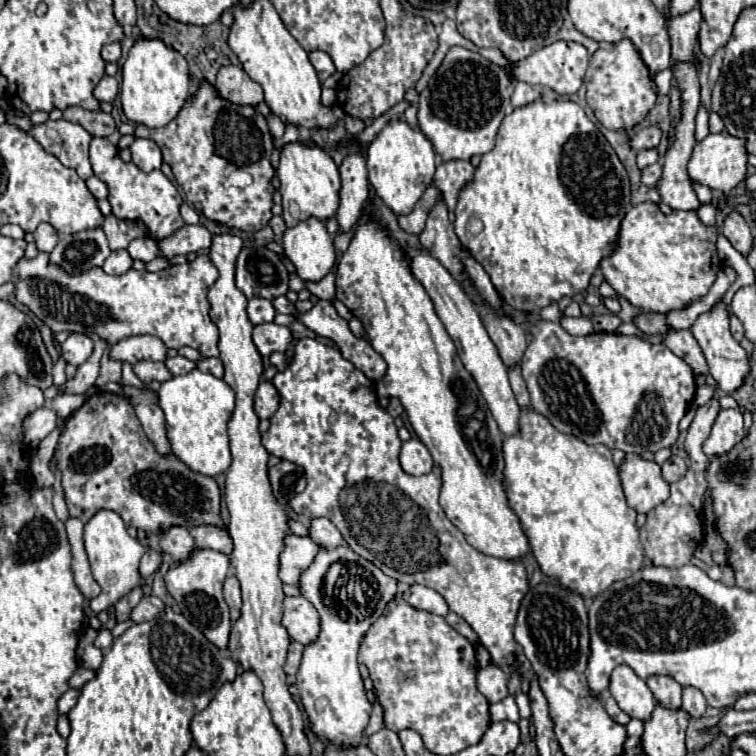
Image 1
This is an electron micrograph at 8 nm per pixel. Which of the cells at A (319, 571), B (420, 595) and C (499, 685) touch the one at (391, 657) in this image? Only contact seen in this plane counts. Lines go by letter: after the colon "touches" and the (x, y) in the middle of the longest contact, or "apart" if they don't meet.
A: touches (371, 625)
B: touches (418, 608)
C: touches (479, 690)

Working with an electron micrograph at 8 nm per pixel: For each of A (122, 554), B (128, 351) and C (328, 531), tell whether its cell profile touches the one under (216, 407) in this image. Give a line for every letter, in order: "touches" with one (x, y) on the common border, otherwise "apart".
A: apart
B: apart
C: apart

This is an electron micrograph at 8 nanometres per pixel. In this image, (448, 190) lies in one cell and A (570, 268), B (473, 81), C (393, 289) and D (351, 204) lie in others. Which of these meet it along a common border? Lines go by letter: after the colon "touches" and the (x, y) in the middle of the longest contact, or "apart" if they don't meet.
A: touches (462, 188)
B: touches (455, 159)
C: apart
D: apart

